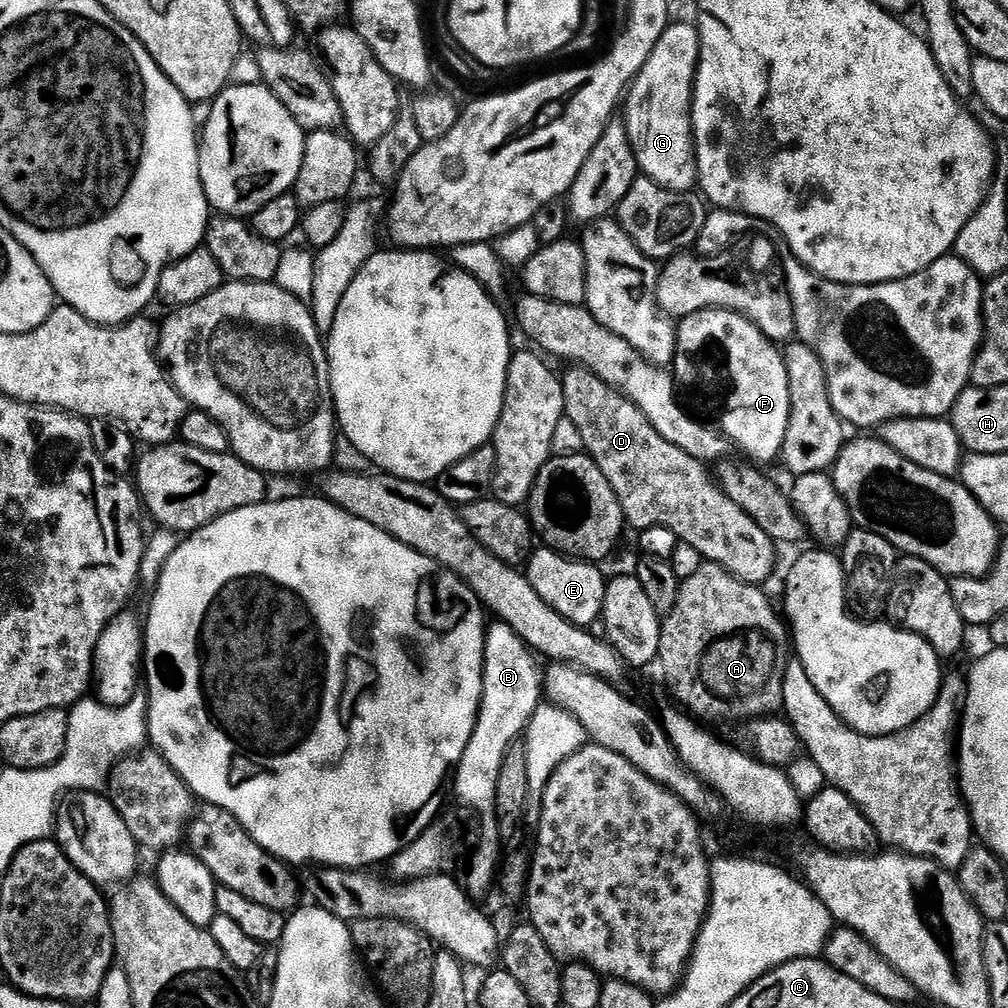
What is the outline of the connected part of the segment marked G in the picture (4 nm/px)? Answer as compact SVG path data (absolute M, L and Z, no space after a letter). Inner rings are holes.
M669 23L632 81L622 104L622 123L628 132L632 153L636 156L636 167L647 179L658 182L664 188L688 190L697 181L691 108L692 85L699 59L700 35L696 33L695 23ZM643 104L644 112L640 112Z

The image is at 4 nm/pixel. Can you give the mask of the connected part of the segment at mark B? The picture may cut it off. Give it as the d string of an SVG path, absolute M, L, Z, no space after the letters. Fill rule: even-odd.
M489 623L484 637L484 681L482 682L482 698L480 713L476 716L474 734L462 754L460 763L454 769L456 776L456 796L464 804L480 811L480 820L486 827L495 829L496 819L496 787L498 786L498 770L502 766L502 758L509 748L521 739L527 729L532 715L542 704L542 668L536 665L537 653L530 647L529 641L516 633L511 623Z

